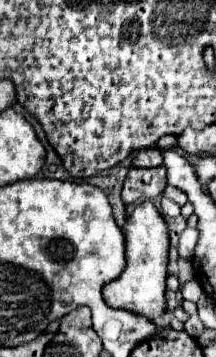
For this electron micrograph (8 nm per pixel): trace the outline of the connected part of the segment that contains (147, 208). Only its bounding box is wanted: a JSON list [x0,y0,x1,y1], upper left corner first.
[103,201,169,319]

